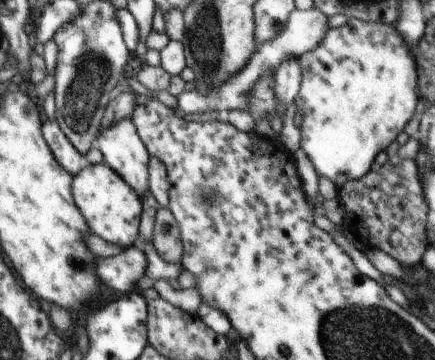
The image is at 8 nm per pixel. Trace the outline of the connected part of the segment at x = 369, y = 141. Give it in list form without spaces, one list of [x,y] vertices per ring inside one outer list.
[[[350,18],[346,25],[330,28],[320,45],[298,61],[301,89],[295,103],[302,113],[300,148],[314,165],[318,176],[332,181],[336,187],[361,179],[412,119],[419,98],[419,75],[413,49],[404,44],[392,24]]]

